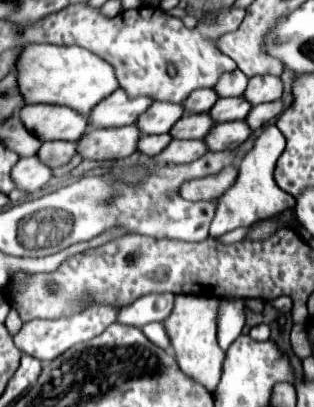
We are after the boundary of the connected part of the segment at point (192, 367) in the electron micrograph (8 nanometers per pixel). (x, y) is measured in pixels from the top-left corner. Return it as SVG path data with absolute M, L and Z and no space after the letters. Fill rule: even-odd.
M176 295L174 311L164 321L164 325L168 325L168 337L174 347L174 355L176 355L180 369L188 377L194 377L196 381L200 381L210 391L216 389L216 385L220 381L220 371L222 371L222 369L208 369L208 365L204 365L204 357L218 357L216 309L218 309L218 299L214 299L214 297Z

